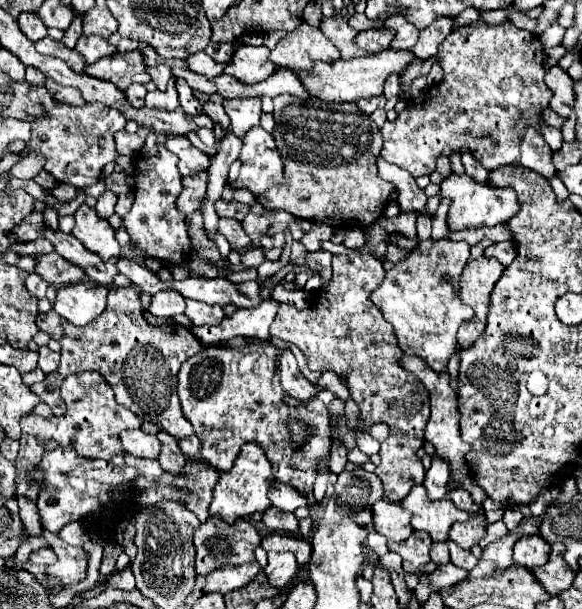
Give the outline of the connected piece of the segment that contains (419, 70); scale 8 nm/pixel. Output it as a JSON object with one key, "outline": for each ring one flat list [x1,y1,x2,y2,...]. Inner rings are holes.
{"outline":[[427,58,427,60,413,60,411,64,409,64,409,70,405,70,405,74,401,74,401,98,409,98,409,94,407,94,407,88,409,88,409,84,415,80,415,78,419,78,419,76,425,76,425,74,429,74,429,70,431,70,431,66,437,62,437,58]]}

